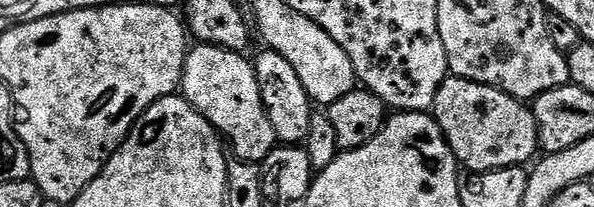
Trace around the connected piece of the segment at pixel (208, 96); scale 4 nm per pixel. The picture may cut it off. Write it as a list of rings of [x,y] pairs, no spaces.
[[[195,44],[186,54],[180,93],[218,130],[232,153],[234,148],[233,156],[237,160],[261,163],[276,148],[276,138],[260,99],[253,64],[246,59],[243,54],[218,45]]]

